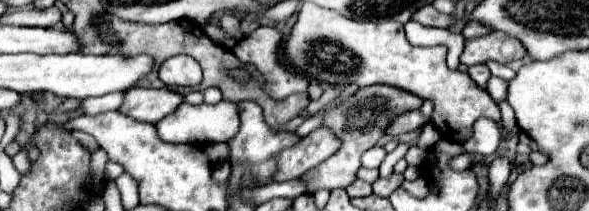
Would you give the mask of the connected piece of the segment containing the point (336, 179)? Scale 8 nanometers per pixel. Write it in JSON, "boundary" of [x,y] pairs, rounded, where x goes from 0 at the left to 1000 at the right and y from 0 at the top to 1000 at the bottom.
{"boundary":[[[630,403],[630,412],[613,412],[606,441],[593,450],[589,469],[582,469],[569,507],[559,507],[548,536],[548,592],[565,611],[569,649],[576,649],[576,668],[582,668],[582,687],[555,763],[538,782],[531,810],[525,801],[511,839],[511,858],[521,867],[521,905],[525,915],[535,915],[542,896],[562,905],[572,886],[589,896],[606,839],[606,801],[613,791],[613,735],[654,640],[650,611],[657,611],[657,592],[664,592],[664,564],[677,555],[677,536],[711,517],[715,488],[718,488],[715,460],[705,460],[705,450],[698,450],[677,412]]]}

